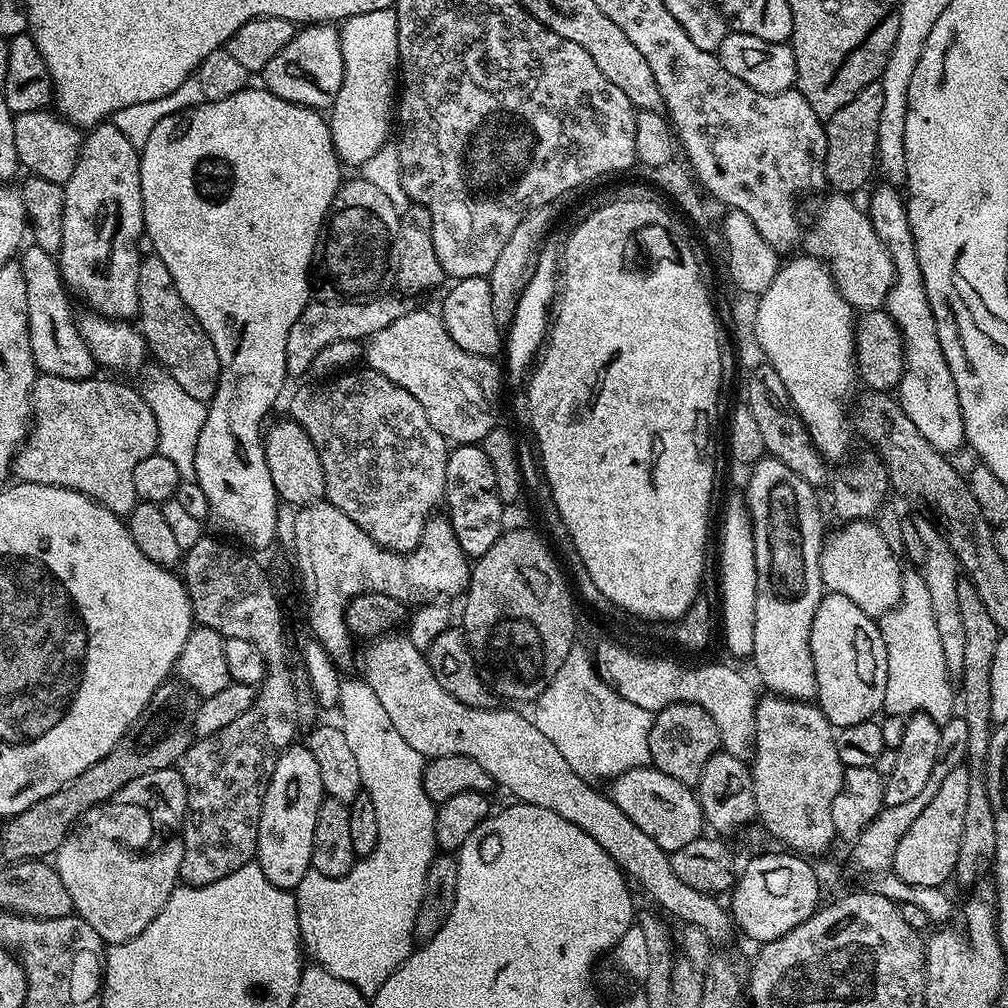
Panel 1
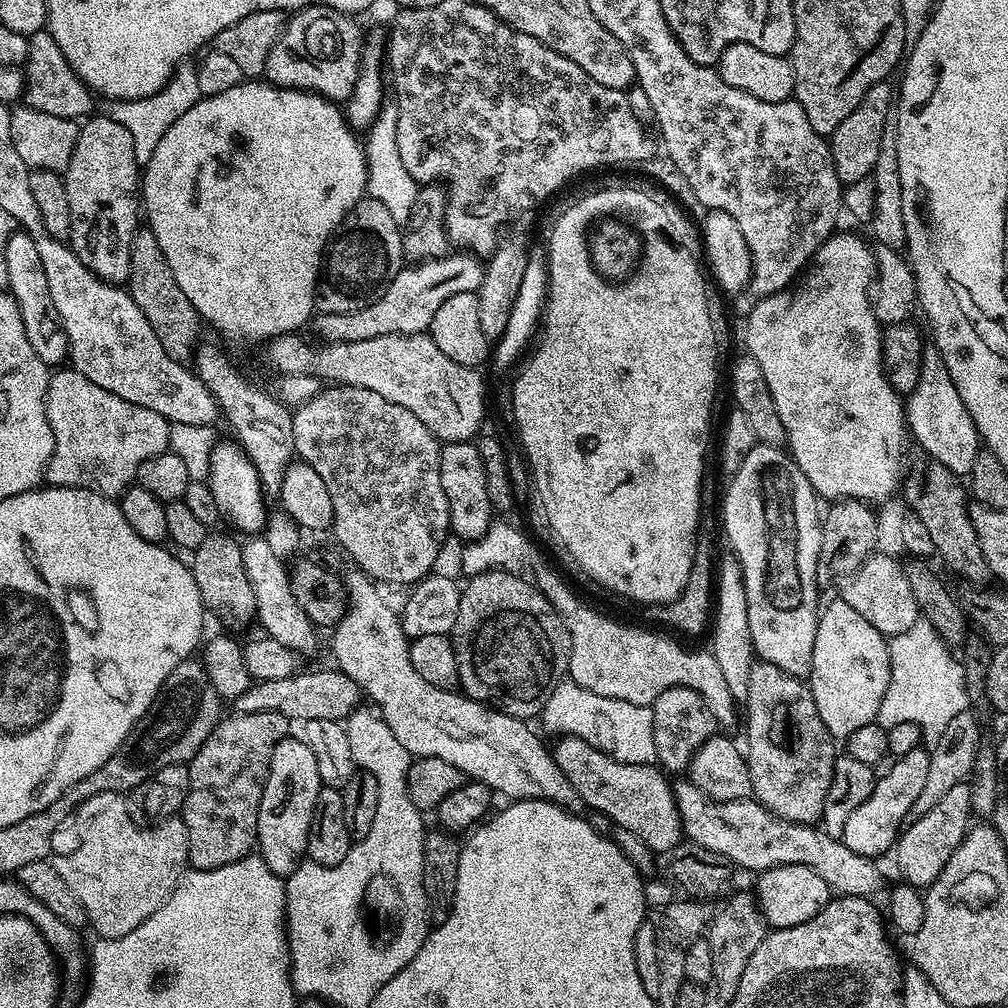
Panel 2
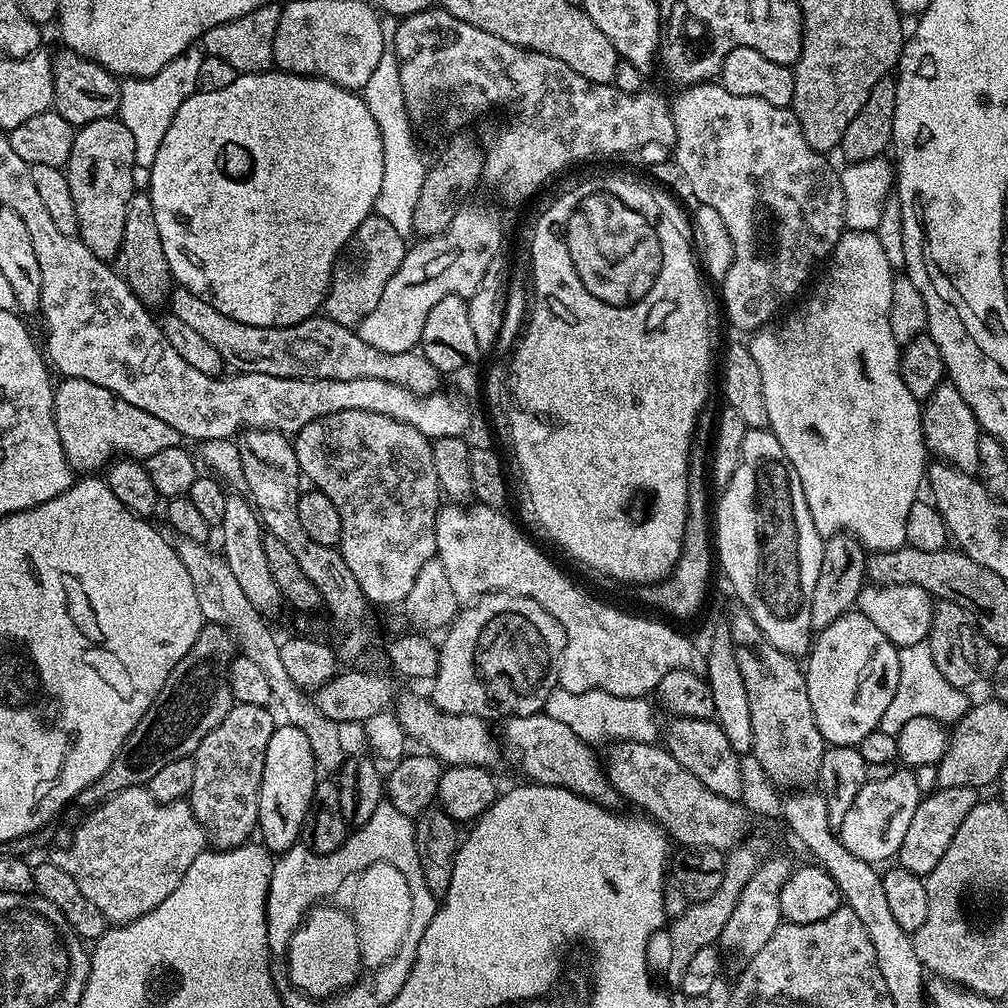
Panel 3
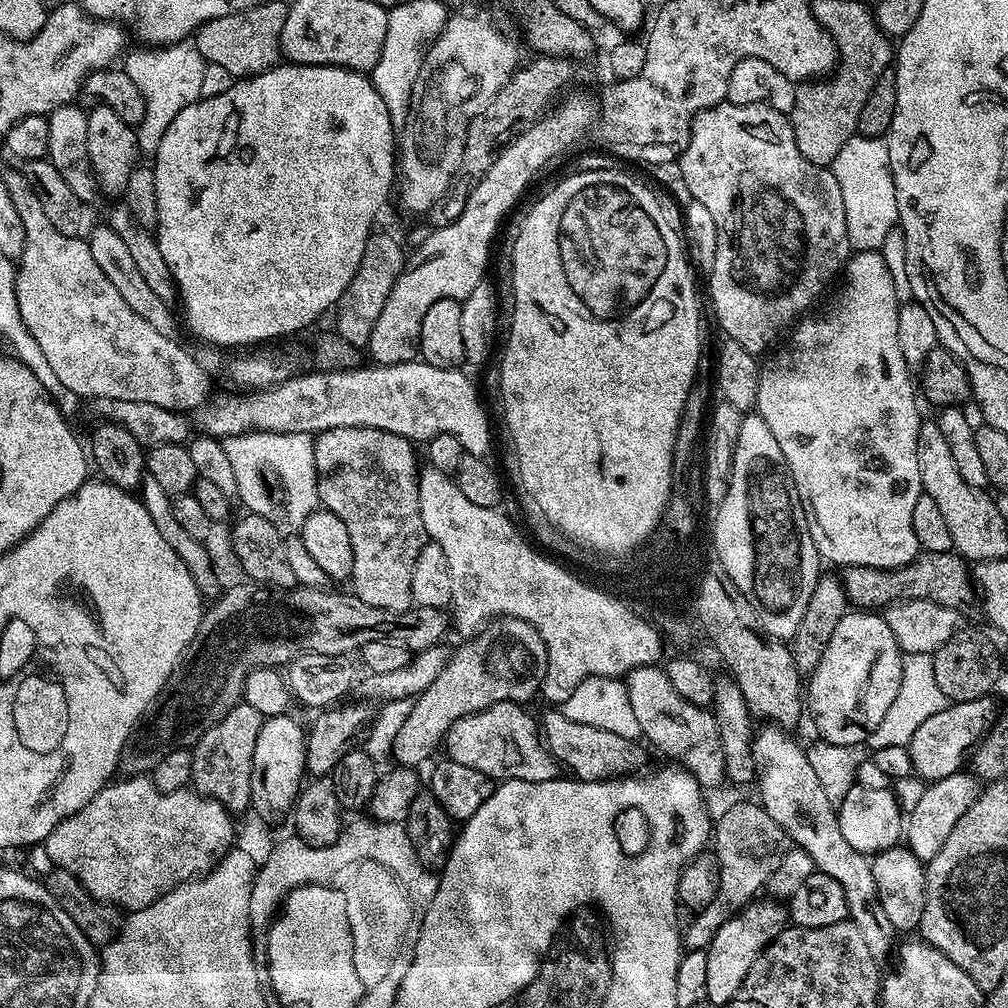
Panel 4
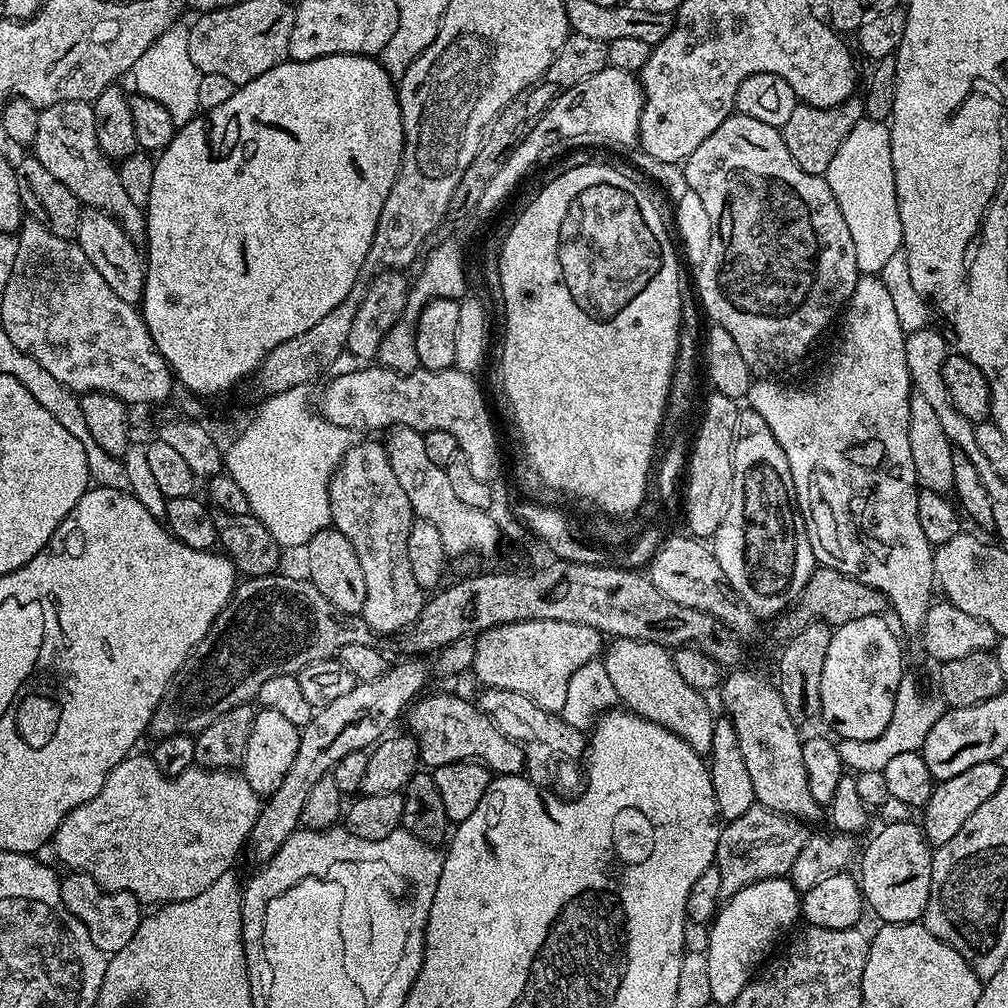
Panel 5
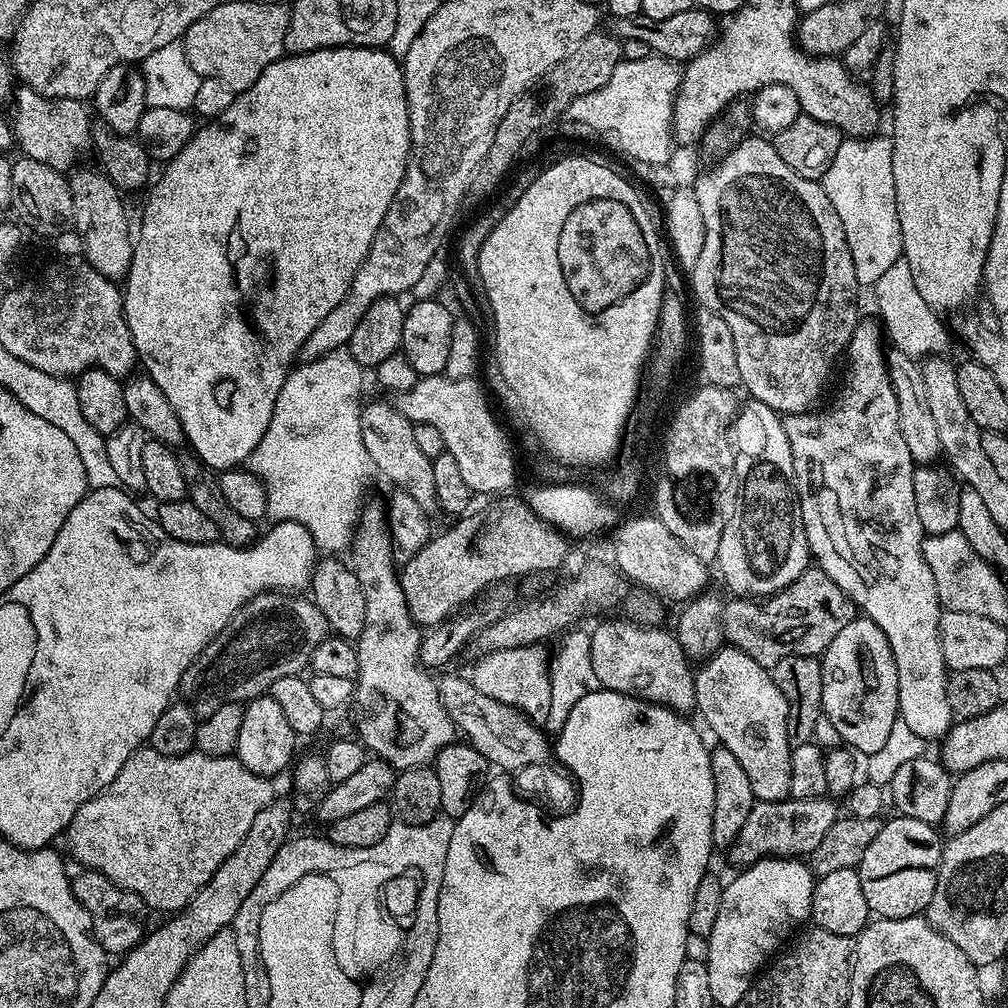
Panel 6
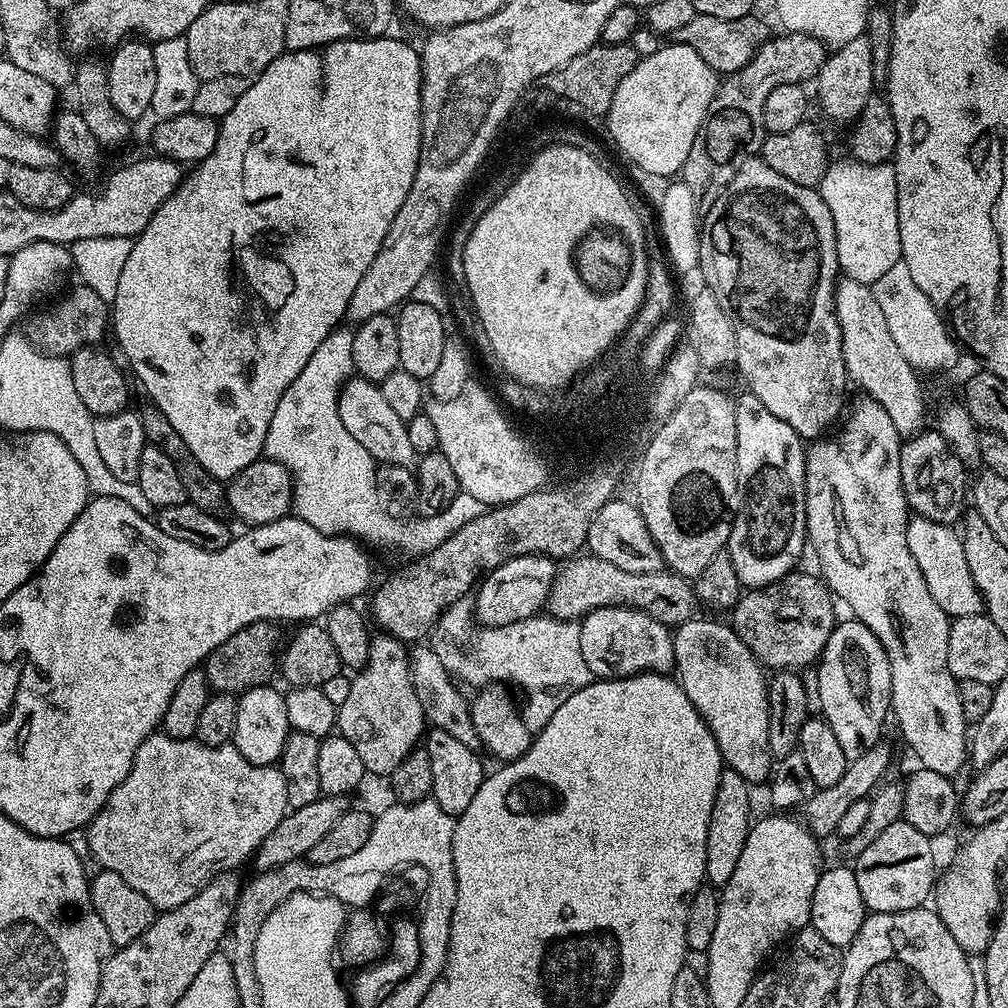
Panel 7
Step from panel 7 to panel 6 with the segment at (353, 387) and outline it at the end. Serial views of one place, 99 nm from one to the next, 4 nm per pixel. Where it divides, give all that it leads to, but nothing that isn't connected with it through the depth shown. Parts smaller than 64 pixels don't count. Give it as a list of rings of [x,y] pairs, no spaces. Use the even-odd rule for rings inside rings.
[[[391,403],[388,404],[364,404],[360,410],[360,425],[362,426],[362,442],[370,458],[375,471],[380,471],[388,480],[396,483],[395,487],[401,492],[412,495],[418,506],[429,510],[437,507],[436,491],[434,490],[434,474],[432,473],[432,460],[422,454],[414,438],[412,421]]]

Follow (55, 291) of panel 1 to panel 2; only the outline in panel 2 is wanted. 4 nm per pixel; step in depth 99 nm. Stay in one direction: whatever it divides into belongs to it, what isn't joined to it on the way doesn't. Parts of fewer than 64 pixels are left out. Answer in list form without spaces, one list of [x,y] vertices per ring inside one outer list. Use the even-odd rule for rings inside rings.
[[[26,231],[13,232],[10,242],[6,242],[6,274],[7,291],[16,297],[18,310],[22,314],[22,326],[26,326],[26,338],[30,338],[34,354],[38,354],[38,358],[42,358],[46,365],[63,365],[68,360],[66,330],[54,310],[54,302],[50,299],[50,282],[46,282],[46,270],[42,270],[38,246],[34,246],[34,238],[30,238]]]

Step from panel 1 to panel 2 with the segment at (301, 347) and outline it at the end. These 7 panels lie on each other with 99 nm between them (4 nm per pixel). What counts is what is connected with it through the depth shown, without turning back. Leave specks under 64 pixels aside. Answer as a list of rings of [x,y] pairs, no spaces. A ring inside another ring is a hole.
[[[456,250],[437,260],[421,260],[400,269],[399,274],[386,286],[386,290],[370,306],[353,312],[322,312],[315,317],[316,332],[321,341],[362,342],[366,338],[382,338],[386,334],[414,334],[428,332],[434,314],[446,298],[454,294],[476,292],[484,277],[481,257],[467,251]]]

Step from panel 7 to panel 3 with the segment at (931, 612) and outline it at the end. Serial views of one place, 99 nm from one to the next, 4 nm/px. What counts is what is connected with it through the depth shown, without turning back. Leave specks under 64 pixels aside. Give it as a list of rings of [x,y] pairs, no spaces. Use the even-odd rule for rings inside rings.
[[[845,231],[836,249],[827,261],[828,269],[824,277],[816,284],[816,289],[808,296],[808,301],[801,308],[793,307],[784,321],[765,326],[753,333],[746,347],[758,362],[762,370],[762,395],[766,397],[766,414],[768,428],[786,450],[786,458],[798,470],[798,482],[802,482],[802,494],[806,494],[806,502],[810,506],[810,514],[814,518],[814,526],[818,534],[831,538],[841,534],[855,536],[869,553],[890,552],[906,544],[906,514],[910,514],[910,506],[921,495],[922,485],[926,480],[926,445],[924,443],[924,417],[922,404],[906,390],[906,382],[900,373],[901,345],[897,344],[890,330],[890,302],[892,301],[892,281],[894,269],[890,258],[886,258],[886,250],[882,250],[882,242],[878,242],[875,231],[858,232]]]

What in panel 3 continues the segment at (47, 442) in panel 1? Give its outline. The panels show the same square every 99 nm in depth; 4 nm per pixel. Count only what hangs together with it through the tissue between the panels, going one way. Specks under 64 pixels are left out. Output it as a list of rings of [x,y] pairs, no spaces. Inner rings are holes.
[[[64,378],[55,385],[54,418],[64,459],[80,474],[99,473],[96,471],[111,464],[114,458],[147,458],[150,454],[158,454],[158,450],[170,450],[181,447],[182,444],[178,430],[174,430],[174,426],[169,426],[167,422],[162,422],[162,418],[154,418],[154,414],[146,414],[146,410],[130,406],[130,402],[118,398],[118,394],[80,378]]]

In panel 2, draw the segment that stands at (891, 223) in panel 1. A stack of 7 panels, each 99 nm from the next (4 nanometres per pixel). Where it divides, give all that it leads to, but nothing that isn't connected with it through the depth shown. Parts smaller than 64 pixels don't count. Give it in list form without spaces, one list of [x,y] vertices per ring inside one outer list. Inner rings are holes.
[[[934,346],[925,347],[922,354],[918,386],[906,396],[906,415],[911,439],[920,443],[927,459],[946,466],[946,470],[961,478],[967,477],[974,458],[982,450],[982,441],[970,410],[966,410],[958,394],[958,386],[954,386],[954,378],[950,378],[950,370],[946,370],[946,362],[942,362],[942,354]]]

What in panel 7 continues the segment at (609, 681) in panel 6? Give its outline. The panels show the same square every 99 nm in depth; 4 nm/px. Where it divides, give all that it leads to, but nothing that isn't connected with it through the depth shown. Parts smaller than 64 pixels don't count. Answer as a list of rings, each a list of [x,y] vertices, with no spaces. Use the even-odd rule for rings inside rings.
[[[606,606],[588,613],[579,621],[582,638],[582,658],[586,658],[586,666],[590,666],[593,677],[602,680],[617,680],[623,676],[637,676],[639,672],[671,673],[675,669],[674,646],[669,625],[650,618],[637,608],[622,606]]]

